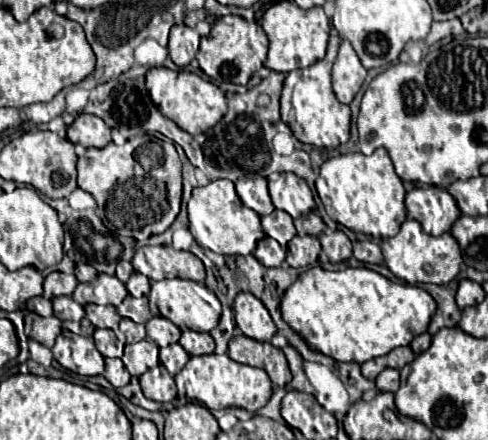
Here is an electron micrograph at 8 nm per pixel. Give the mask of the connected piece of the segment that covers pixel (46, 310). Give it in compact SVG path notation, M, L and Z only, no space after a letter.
M33 297L33 299L29 301L29 309L35 311L37 315L41 315L41 317L51 317L51 315L53 315L51 301L45 299L45 297Z

